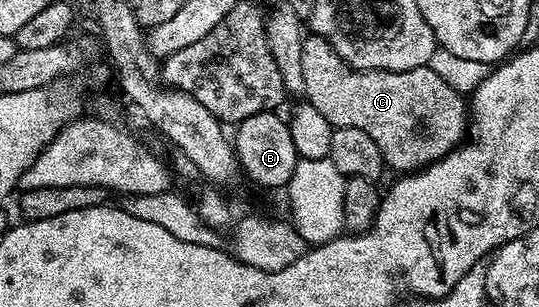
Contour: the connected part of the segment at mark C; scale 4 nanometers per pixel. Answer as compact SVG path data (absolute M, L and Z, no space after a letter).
M309 33L302 44L302 84L306 102L316 108L333 128L345 123L362 126L367 136L378 144L385 167L392 169L393 166L400 170L396 172L422 170L424 165L420 160L431 160L433 163L446 157L465 141L470 125L470 106L465 95L450 88L450 84L446 84L446 80L442 80L442 76L438 76L438 72L434 72L428 65L410 68L406 72L354 70L340 59L334 48L330 48L326 39L314 33Z

